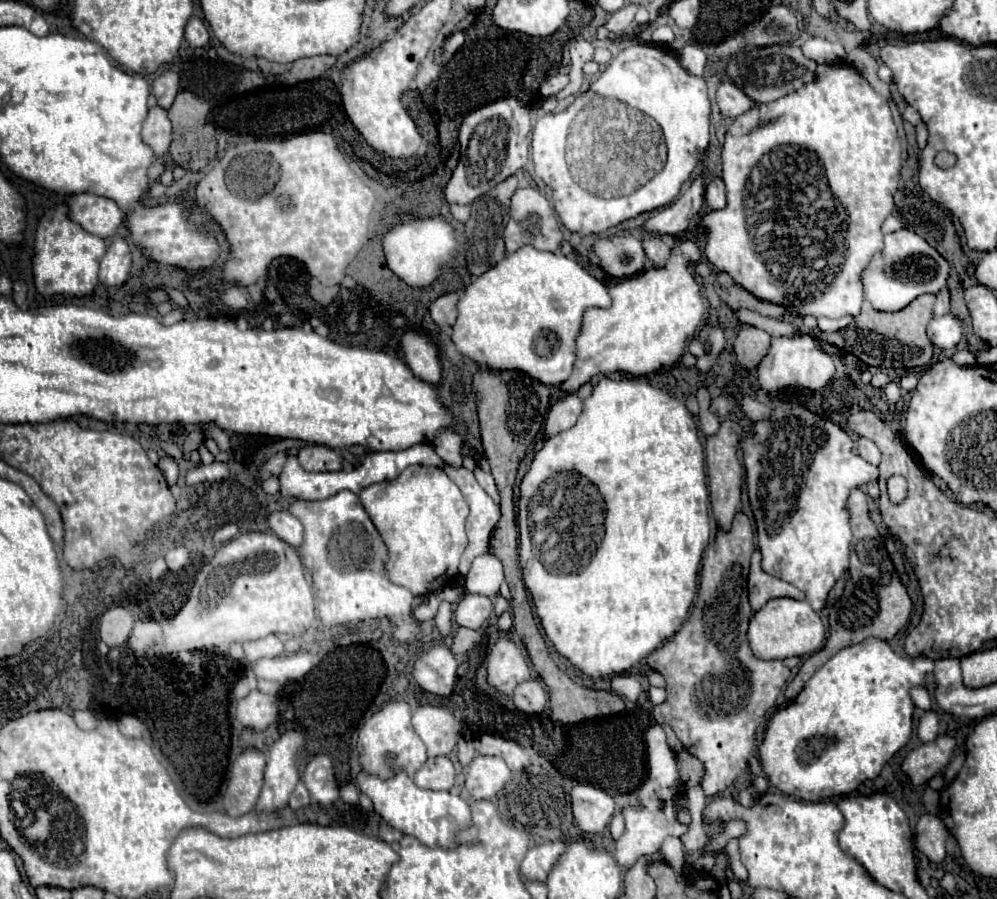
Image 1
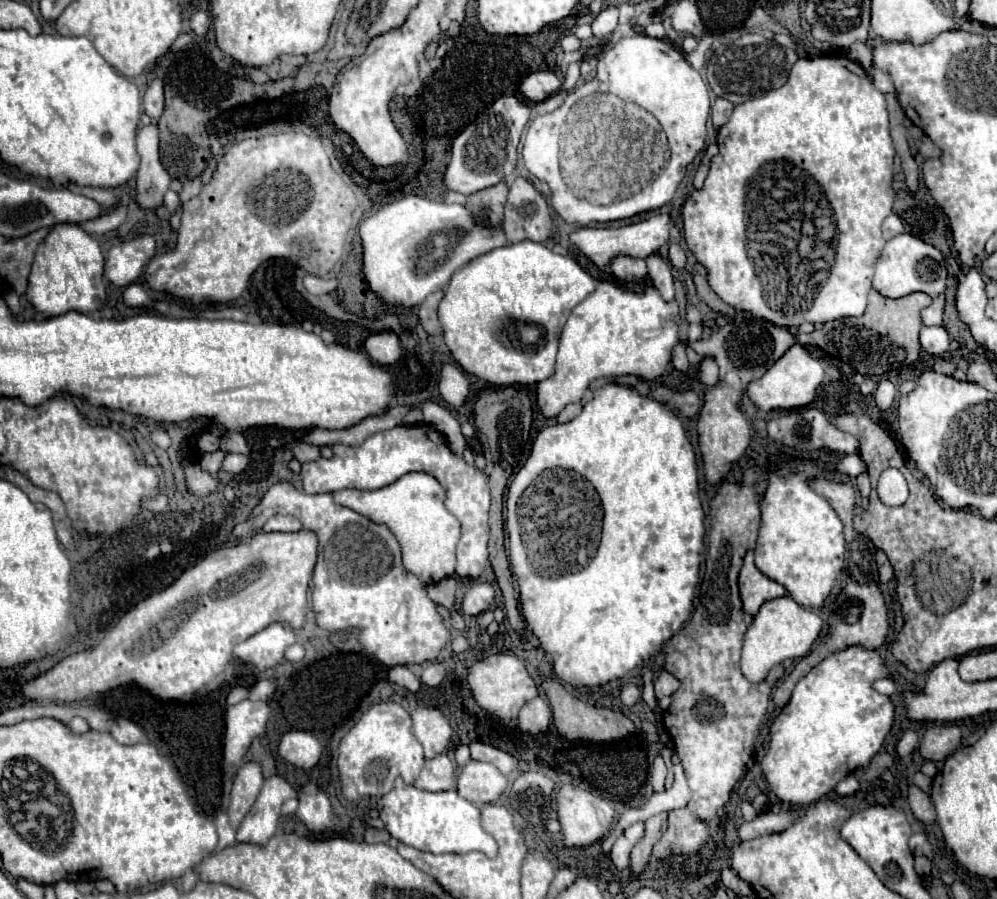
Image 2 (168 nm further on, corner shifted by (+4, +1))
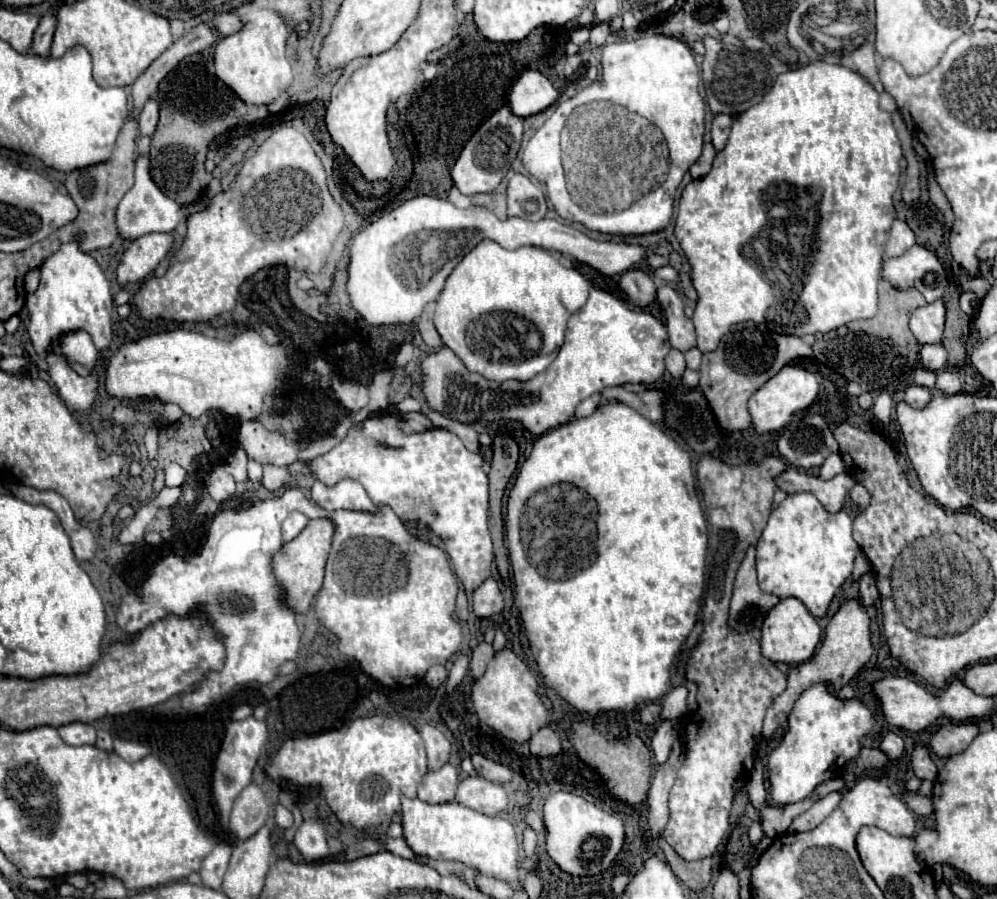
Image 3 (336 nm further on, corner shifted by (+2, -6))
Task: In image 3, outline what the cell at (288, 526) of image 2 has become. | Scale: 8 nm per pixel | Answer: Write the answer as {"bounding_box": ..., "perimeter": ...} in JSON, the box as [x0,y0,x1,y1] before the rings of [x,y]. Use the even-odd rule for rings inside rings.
{"bounding_box":[283,511,309,541],"perimeter":[[[293,511],[293,513],[285,519],[285,523],[283,523],[283,541],[295,539],[295,537],[305,529],[307,523],[309,523],[309,519],[307,519],[303,513]]]}

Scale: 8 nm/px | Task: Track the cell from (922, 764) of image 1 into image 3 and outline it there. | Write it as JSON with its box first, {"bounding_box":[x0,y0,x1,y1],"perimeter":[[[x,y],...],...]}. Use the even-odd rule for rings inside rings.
{"bounding_box":[931,723,979,757],"perimeter":[[[947,723],[931,737],[931,749],[939,757],[963,753],[979,733],[975,723]]]}

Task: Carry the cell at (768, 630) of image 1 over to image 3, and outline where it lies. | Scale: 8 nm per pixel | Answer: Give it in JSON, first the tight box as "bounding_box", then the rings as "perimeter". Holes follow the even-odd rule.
{"bounding_box":[761,597,821,663],"perimeter":[[[795,597],[781,599],[763,621],[763,635],[761,635],[761,653],[771,659],[773,663],[803,663],[811,659],[815,647],[821,639],[821,629],[809,609]]]}

